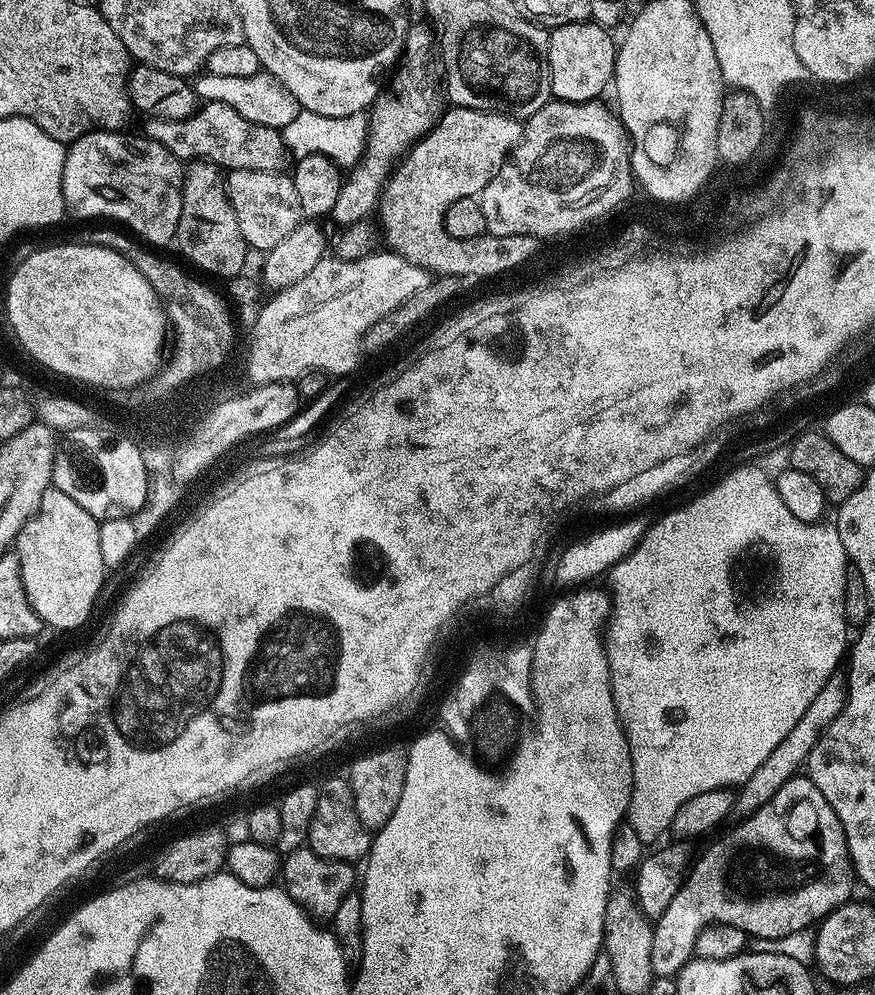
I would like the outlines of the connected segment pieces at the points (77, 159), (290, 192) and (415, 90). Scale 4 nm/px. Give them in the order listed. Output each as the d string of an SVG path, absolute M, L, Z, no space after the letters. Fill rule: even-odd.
M97 130L67 145L62 170L67 211L76 216L109 216L109 221L133 228L128 230L149 245L171 245L182 214L185 165L147 135L124 135L128 134Z
M231 170L226 176L226 187L242 238L249 249L256 251L257 248L260 254L269 253L305 219L292 177L283 171Z
M409 27L403 53L391 73L392 85L377 95L367 113L368 134L364 141L364 153L361 154L360 161L352 165L340 185L338 202L334 202L334 210L330 214L338 225L368 220L371 212L373 215L377 211L382 189L401 156L436 127L436 122L442 115L442 92L441 89L439 92L432 88L432 44L434 48L434 32L431 27Z

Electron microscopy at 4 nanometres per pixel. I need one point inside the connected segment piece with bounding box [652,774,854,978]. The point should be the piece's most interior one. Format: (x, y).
(786, 866)

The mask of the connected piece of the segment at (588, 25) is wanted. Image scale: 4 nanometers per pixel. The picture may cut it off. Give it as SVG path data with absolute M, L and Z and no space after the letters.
M591 19L573 24L558 24L548 34L548 57L550 58L550 78L552 79L552 95L557 100L566 102L595 101L604 91L609 91L616 74L617 41L612 41L613 33L609 29L593 24Z

